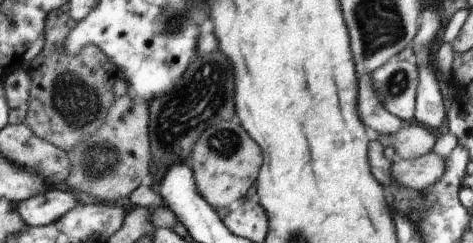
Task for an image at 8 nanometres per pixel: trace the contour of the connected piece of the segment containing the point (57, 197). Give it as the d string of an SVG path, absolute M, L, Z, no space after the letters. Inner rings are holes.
M60 187L32 196L17 204L16 208L24 225L46 226L56 222L60 216L64 216L79 204L79 200L75 199L68 188Z

